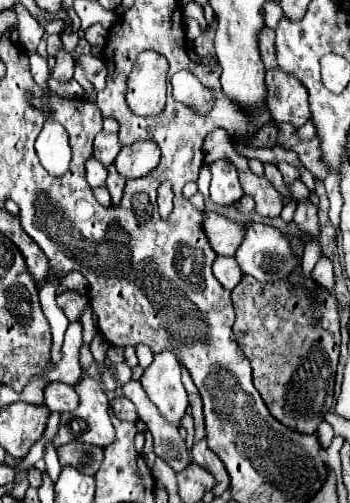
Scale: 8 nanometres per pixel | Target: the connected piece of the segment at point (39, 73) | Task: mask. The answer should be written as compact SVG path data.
M29 54L29 64L31 64L31 74L33 74L35 82L47 90L47 76L49 76L47 60L41 58L39 54Z

